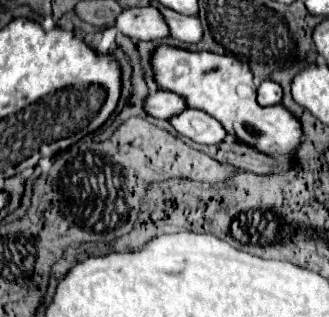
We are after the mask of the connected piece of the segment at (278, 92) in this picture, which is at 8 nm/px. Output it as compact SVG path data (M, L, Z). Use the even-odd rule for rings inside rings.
M264 80L258 86L258 104L260 106L280 104L280 100L282 100L282 88L280 88L280 84L276 84L272 80Z

